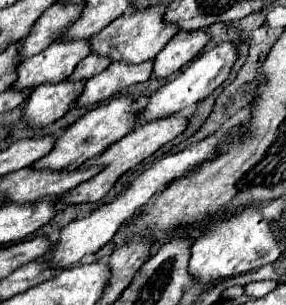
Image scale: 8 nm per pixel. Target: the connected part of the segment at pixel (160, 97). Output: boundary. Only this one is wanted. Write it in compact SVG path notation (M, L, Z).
M222 43L222 45L214 47L214 49L210 49L208 53L196 57L172 83L164 85L162 89L158 89L148 99L148 103L144 105L144 109L138 111L136 123L150 123L154 119L164 119L164 117L178 115L178 113L184 113L184 111L192 109L196 103L200 103L202 99L206 99L218 85L224 83L224 79L230 73L230 67L234 65L234 59L236 59L236 49L234 49L232 43Z

